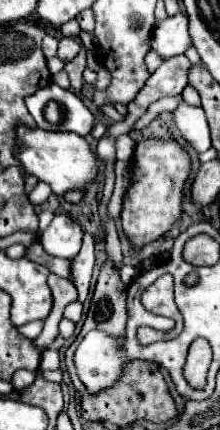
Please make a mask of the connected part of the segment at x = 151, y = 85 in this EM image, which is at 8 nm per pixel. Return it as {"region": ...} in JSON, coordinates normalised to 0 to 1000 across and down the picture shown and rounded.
{"region":[[[791,130],[791,135],[745,140],[736,153],[709,158],[709,167],[682,177],[655,209],[636,209],[636,223],[618,223],[618,237],[582,242],[591,265],[573,270],[573,279],[518,288],[491,302],[491,312],[536,316],[536,312],[591,307],[600,288],[664,260],[682,237],[709,237],[736,223],[809,223],[845,200],[864,153],[873,149],[864,149],[864,140],[845,130]]]}

